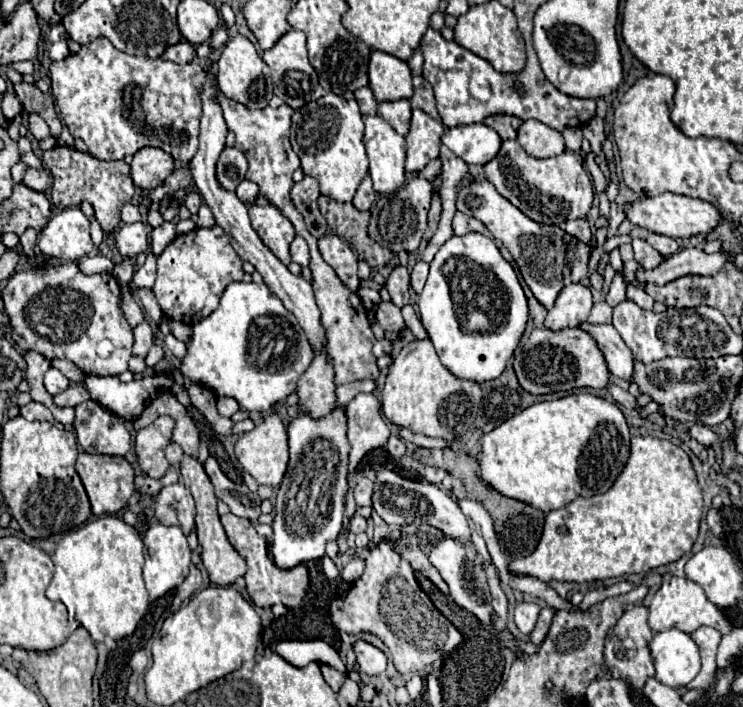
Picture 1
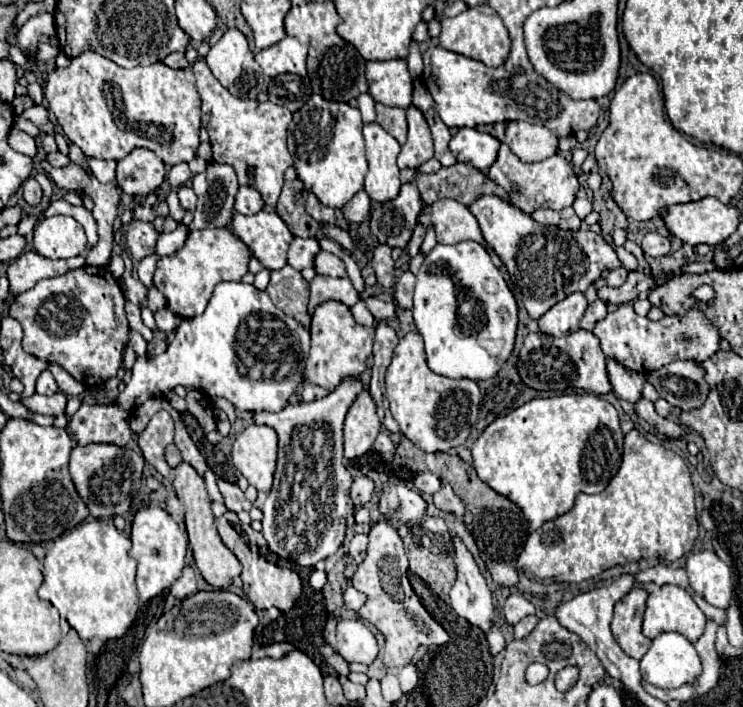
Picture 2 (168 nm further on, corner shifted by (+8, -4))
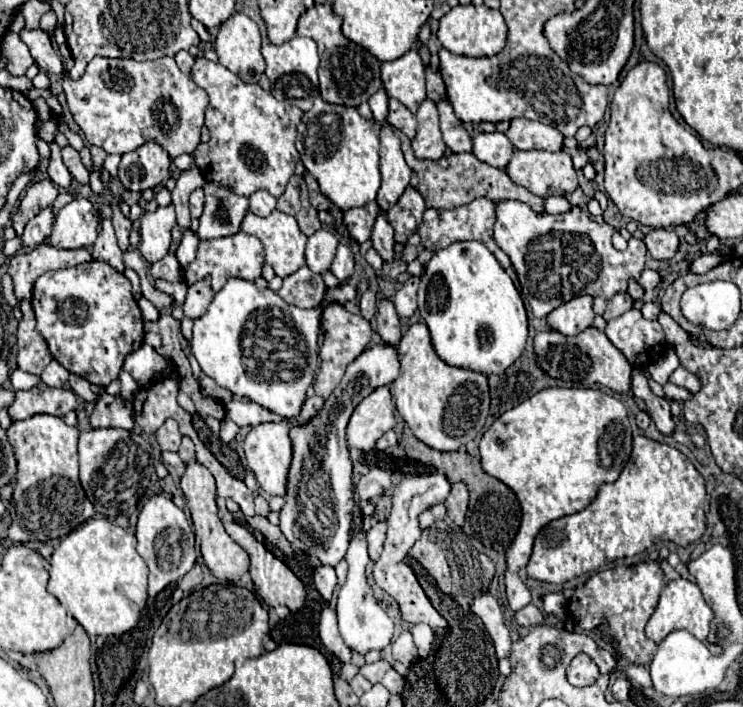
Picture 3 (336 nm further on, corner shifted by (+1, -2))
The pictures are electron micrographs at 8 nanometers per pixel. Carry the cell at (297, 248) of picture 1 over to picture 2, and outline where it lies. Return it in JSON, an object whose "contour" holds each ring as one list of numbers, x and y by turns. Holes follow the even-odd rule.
{"contour":[[294,238,288,250,288,264,296,270,304,270,314,264,316,252,320,252,316,238]]}

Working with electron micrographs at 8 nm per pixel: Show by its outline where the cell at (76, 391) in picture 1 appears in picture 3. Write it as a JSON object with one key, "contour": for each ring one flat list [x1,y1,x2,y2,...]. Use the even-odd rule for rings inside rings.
{"contour":[[37,384,31,390,15,392,15,402,9,406,9,416,13,420,25,420,35,414,63,416,75,410,77,396,67,388,49,388,47,384]]}

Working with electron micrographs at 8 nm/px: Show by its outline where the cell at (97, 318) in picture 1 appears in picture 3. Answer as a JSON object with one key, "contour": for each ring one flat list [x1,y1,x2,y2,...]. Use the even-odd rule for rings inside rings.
{"contour":[[91,260,87,264,79,264,65,270,45,272,33,288,31,304,37,318,37,332,49,346,51,356,65,366,69,372,83,376,91,384,109,386,121,372,121,366,127,354,135,352,143,344,143,318,139,306,131,294,131,282,111,268,107,262]]}

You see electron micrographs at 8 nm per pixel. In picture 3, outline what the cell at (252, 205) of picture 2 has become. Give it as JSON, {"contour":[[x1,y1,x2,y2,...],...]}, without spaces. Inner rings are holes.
{"contour":[[257,190,249,196,251,200,251,212,257,216,269,216,275,210,275,198,267,190]]}

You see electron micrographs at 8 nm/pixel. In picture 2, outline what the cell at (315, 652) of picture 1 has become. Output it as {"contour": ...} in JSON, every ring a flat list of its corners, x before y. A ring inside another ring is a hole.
{"contour":[[282,642,282,644,270,644,266,646,266,656,270,656,270,658,282,658,282,656,288,654,290,650,294,650,294,646,288,644,288,642]]}

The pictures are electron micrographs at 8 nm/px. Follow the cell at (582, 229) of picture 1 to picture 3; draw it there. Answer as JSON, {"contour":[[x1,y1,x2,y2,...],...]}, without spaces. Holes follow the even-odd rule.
{"contour":[[395,130,395,134,401,138,401,150,405,154,405,160,409,164,409,168,419,176,419,186,417,188,423,194,427,208,455,208,455,206,461,206,461,204,469,204,475,198,489,198,493,202,497,202,497,200,519,200,519,202,525,202,527,206,531,206,531,210,535,214,545,214,545,200,541,196,531,194,523,186,515,186,505,170,487,166,487,164,479,162,469,152,451,154,451,156,439,158,439,160,417,160,413,156,409,138,399,130]]}

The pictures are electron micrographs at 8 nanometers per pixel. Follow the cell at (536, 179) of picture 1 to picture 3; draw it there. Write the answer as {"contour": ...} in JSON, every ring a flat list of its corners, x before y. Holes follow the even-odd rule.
{"contour":[[515,150,509,164,507,164,507,174,515,184,525,186,527,190,531,190,537,196,569,196,579,186,571,156,565,150,561,150,561,152,545,152,545,150,523,152,523,150]]}

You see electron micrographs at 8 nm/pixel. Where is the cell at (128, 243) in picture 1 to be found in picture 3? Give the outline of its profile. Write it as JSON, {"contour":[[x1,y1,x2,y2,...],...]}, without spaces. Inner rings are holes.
{"contour":[[173,206,157,208,155,212,145,212,141,216,139,252,149,264,161,260,169,252,173,222,175,222]]}

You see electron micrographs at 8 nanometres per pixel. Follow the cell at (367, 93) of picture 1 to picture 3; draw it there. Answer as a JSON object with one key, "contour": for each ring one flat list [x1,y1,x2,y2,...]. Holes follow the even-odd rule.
{"contour":[[377,90,371,98,369,98,369,106,371,106,371,112,373,112,373,118,375,122,385,122,387,118,387,94,385,90]]}

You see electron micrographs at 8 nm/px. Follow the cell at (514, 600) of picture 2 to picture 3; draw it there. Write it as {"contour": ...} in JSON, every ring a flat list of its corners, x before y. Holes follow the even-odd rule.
{"contour":[[547,388,535,394,535,398,529,398,527,402,515,406,515,410,507,410,507,414,501,414,483,434,479,450,483,470,515,492,523,512,519,534,511,544,511,550,507,550,507,572,505,572,507,600,511,610,517,612,523,606,531,604,531,592,517,576,517,570,529,562,537,532,551,520,581,512,597,496,601,484,611,484,619,478,631,454,631,424,627,418,627,408,617,398,605,394,603,390]]}

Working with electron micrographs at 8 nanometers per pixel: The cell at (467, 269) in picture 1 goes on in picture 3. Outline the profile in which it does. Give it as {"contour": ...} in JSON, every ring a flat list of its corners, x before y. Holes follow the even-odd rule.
{"contour":[[455,242,433,254,419,284,419,314,425,320,431,342,437,356,457,368,467,368,473,372,503,374,523,352,527,342,527,314,519,290,507,272,499,266,497,258,481,242]]}

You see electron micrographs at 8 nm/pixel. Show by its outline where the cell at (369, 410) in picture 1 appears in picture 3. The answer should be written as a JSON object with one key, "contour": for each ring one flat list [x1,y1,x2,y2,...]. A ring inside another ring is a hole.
{"contour":[[387,386,373,390,353,412,347,426,347,444,351,448,369,452,377,440,395,426,393,402]]}

